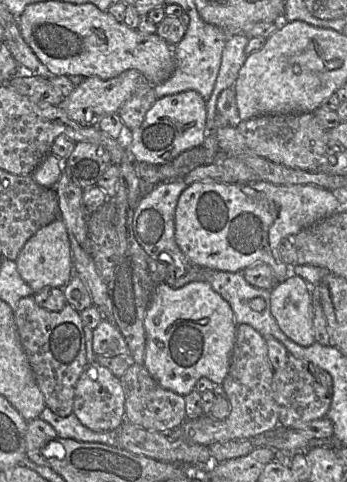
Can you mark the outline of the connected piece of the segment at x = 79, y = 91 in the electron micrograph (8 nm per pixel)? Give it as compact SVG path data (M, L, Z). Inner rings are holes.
M127 70L117 77L107 80L95 76L86 77L79 85L75 86L68 97L63 98L58 106L80 126L92 127L96 126L104 116L118 113L121 105L140 88L151 86L154 85L151 85L144 75L137 70Z

